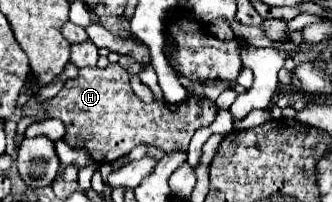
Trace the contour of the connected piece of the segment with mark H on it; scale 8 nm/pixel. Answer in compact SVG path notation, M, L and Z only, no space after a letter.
M109 64L107 68L81 68L77 78L69 80L57 98L49 100L45 106L37 106L33 98L23 106L23 114L47 112L51 118L59 118L65 128L65 142L71 148L85 148L95 162L115 162L117 158L129 154L135 146L147 144L165 150L167 154L189 148L189 140L197 128L209 126L219 108L213 100L192 96L181 103L178 111L171 112L167 104L145 104L141 102L129 84L129 74L119 64Z

